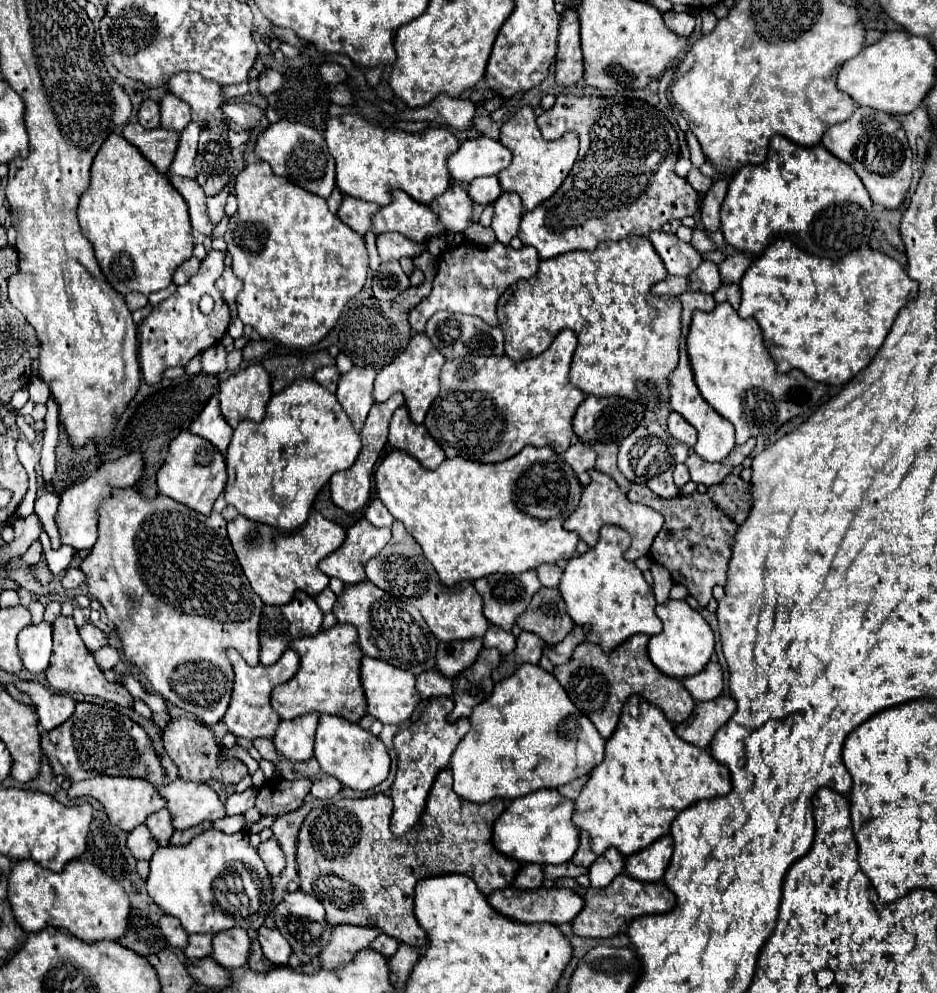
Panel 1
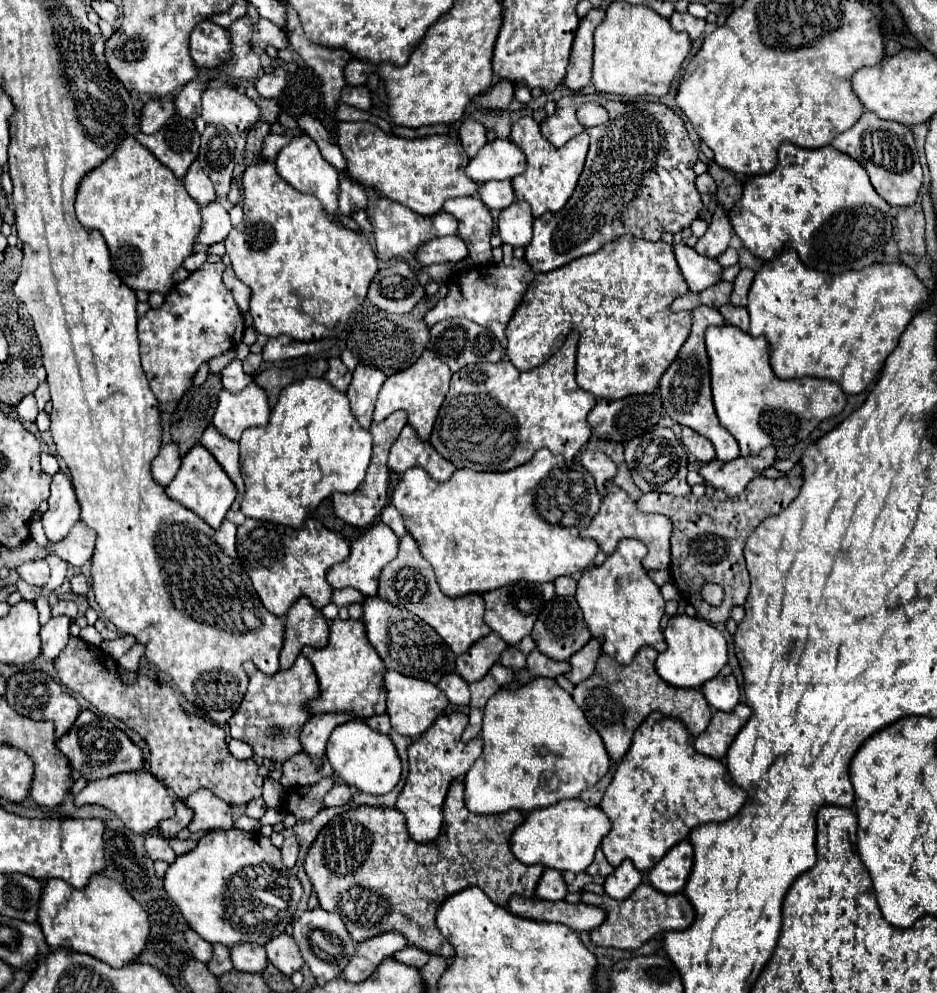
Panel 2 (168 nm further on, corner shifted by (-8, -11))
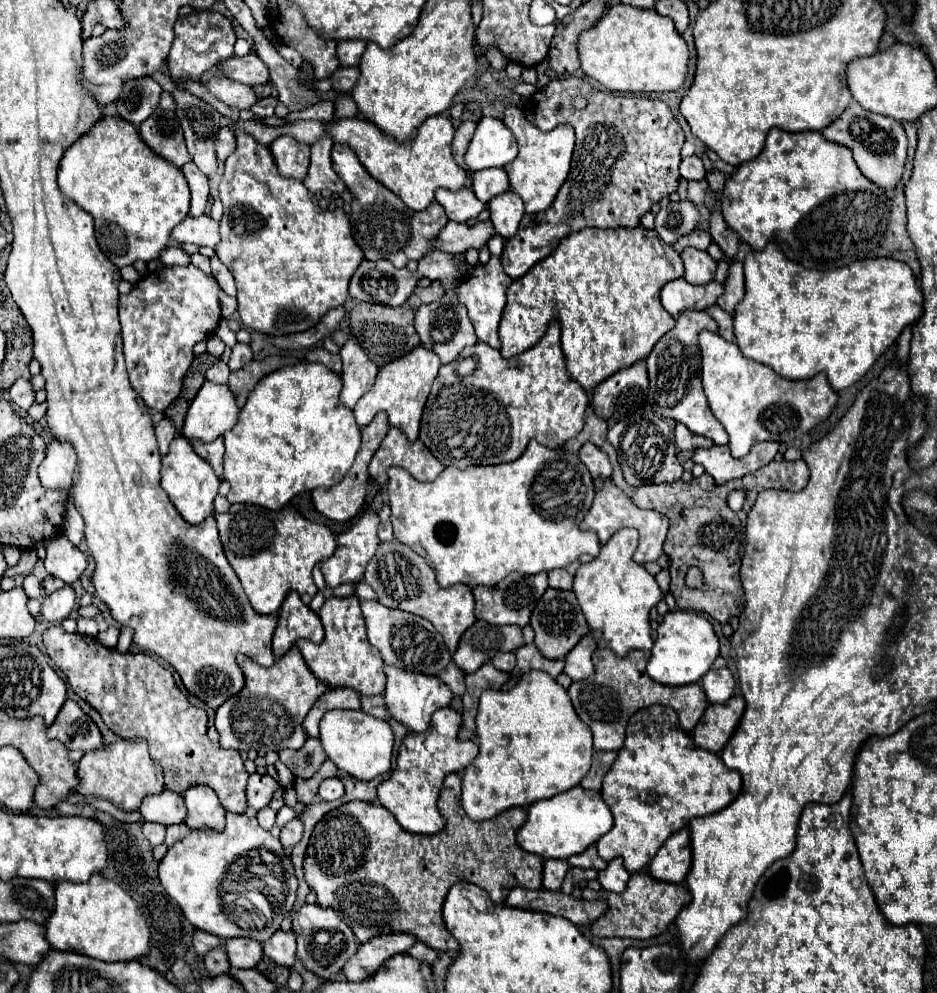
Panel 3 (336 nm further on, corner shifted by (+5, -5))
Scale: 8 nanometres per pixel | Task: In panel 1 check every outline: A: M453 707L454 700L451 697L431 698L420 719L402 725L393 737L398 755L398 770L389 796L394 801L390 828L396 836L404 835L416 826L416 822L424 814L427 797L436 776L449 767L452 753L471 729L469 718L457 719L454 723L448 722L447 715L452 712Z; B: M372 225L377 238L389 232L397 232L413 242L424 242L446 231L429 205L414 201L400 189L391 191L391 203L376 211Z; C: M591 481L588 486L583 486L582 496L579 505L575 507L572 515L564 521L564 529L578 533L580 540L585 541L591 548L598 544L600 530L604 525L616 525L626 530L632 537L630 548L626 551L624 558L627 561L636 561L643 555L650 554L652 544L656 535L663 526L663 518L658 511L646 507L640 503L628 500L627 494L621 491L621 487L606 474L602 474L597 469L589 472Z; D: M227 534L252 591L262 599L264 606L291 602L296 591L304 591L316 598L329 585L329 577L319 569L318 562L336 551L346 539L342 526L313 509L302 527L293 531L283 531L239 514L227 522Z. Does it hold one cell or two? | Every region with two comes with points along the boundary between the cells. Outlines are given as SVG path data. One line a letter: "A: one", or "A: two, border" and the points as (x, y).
A: one
B: one
C: one
D: one

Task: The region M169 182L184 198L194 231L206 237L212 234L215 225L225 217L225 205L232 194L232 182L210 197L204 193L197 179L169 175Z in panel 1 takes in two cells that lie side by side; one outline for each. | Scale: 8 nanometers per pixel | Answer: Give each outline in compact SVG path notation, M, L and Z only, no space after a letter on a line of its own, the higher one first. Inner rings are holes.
M169 175L169 182L182 195L188 206L189 217L194 231L205 235L212 234L214 228L207 208L207 195L197 179Z
M232 182L227 183L227 186L223 187L223 190L218 194L207 197L207 208L209 217L213 223L213 226L220 223L220 220L225 217L225 205L227 203L228 196L232 194Z

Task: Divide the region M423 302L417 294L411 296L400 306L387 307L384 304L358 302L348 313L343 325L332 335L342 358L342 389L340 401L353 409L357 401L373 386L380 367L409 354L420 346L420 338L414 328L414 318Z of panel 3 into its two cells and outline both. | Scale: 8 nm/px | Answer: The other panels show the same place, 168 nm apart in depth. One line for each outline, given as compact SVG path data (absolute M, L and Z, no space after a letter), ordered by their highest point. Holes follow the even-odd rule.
M411 293L411 296L400 306L387 307L384 304L370 304L370 302L358 302L356 306L348 313L343 325L332 335L338 347L346 342L349 335L358 338L362 344L367 357L377 364L377 367L383 367L389 362L403 358L411 350L420 346L420 338L414 328L414 318L419 307L423 302L417 294Z
M349 335L340 348L338 354L342 358L340 376L343 382L340 401L347 408L353 409L373 386L380 367L367 357L362 344L353 335Z

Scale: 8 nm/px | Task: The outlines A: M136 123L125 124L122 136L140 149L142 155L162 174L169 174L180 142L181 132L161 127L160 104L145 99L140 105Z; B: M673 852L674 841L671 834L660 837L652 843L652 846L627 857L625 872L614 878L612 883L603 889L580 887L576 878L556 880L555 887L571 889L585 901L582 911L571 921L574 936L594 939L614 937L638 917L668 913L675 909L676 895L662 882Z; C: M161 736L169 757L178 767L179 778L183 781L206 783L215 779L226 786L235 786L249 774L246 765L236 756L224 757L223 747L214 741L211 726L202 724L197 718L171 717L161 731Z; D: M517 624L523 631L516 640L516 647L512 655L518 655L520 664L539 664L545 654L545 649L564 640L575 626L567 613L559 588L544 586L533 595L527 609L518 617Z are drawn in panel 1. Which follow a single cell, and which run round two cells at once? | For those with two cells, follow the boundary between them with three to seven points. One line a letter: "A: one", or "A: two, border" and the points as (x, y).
A: two, border (136, 122), (139, 122), (148, 129), (160, 126)
B: two, border (624, 872), (646, 882), (661, 881)
C: one
D: two, border (523, 630), (535, 633), (548, 646)

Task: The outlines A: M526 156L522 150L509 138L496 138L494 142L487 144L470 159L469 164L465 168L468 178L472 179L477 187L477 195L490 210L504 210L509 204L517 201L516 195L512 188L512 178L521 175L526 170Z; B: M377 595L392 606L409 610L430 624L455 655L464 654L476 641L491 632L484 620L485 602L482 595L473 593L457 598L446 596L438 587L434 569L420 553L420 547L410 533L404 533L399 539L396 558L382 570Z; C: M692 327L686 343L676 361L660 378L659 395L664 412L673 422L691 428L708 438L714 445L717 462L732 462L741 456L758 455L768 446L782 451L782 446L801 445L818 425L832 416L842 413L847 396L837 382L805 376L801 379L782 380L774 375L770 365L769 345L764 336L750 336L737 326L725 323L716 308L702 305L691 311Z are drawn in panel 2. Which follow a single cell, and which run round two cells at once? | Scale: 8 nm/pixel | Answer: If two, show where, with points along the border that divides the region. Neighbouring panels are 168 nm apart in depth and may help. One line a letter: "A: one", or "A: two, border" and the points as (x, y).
A: two, border (510, 181), (507, 179), (489, 180), (484, 181), (478, 186)
B: one
C: two, border (724, 324), (711, 324), (704, 331), (710, 392), (716, 417), (736, 440), (741, 454)

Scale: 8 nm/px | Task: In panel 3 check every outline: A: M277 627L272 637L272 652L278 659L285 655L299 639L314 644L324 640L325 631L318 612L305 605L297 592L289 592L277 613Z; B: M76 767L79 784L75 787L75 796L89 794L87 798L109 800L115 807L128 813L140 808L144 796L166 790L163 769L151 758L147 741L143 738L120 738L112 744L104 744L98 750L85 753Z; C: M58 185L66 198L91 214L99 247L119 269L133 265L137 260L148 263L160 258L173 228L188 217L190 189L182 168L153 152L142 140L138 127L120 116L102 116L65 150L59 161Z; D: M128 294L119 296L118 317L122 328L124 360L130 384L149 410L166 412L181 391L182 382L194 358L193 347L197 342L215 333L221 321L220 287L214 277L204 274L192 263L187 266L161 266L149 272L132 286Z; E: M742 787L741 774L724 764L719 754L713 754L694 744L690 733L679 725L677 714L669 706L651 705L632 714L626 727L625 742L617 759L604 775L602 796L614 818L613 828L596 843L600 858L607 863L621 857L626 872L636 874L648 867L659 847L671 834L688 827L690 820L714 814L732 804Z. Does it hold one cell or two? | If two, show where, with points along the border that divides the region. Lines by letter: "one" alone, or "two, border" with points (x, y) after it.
A: one
B: one
C: one
D: one
E: one

